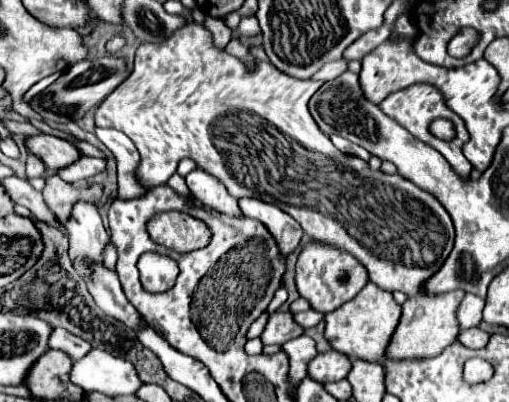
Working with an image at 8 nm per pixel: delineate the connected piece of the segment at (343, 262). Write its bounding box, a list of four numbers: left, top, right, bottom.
[296,241,370,313]

